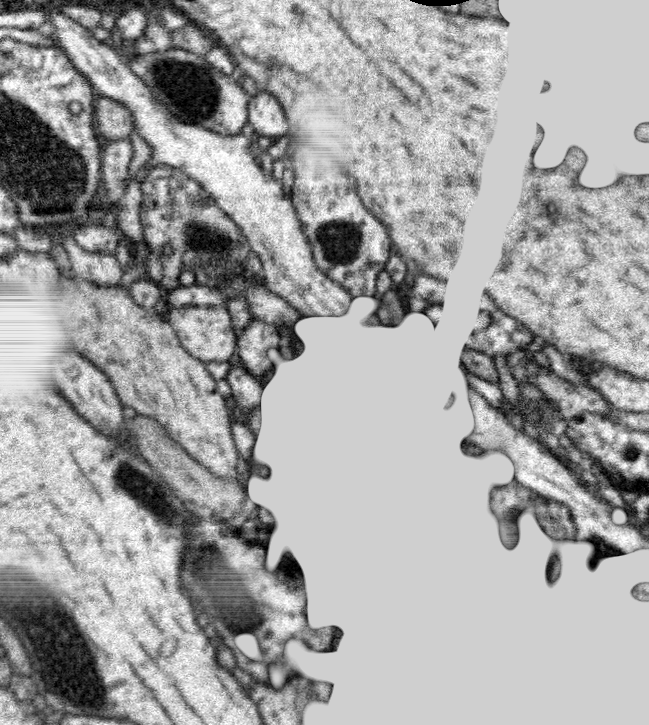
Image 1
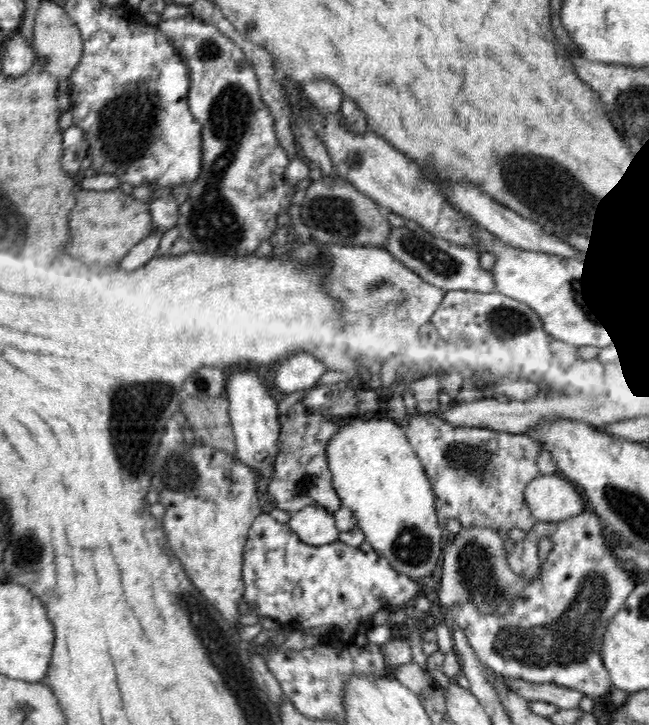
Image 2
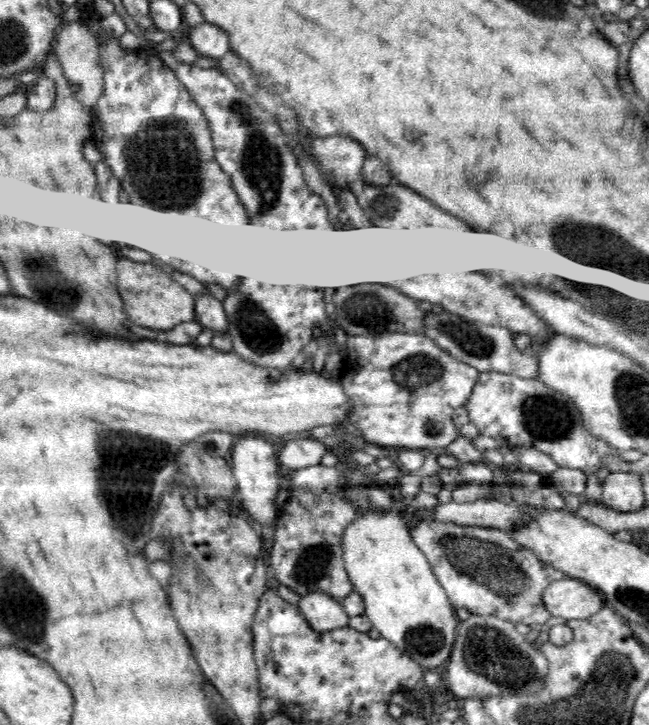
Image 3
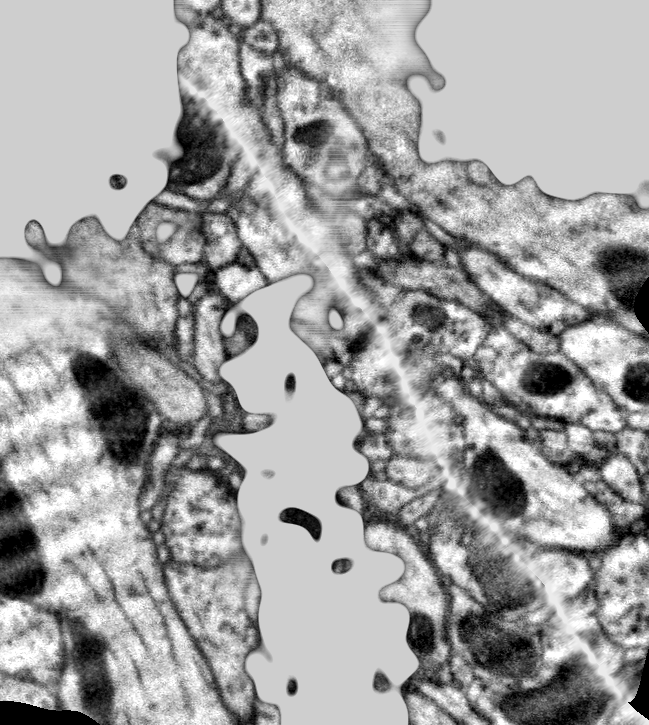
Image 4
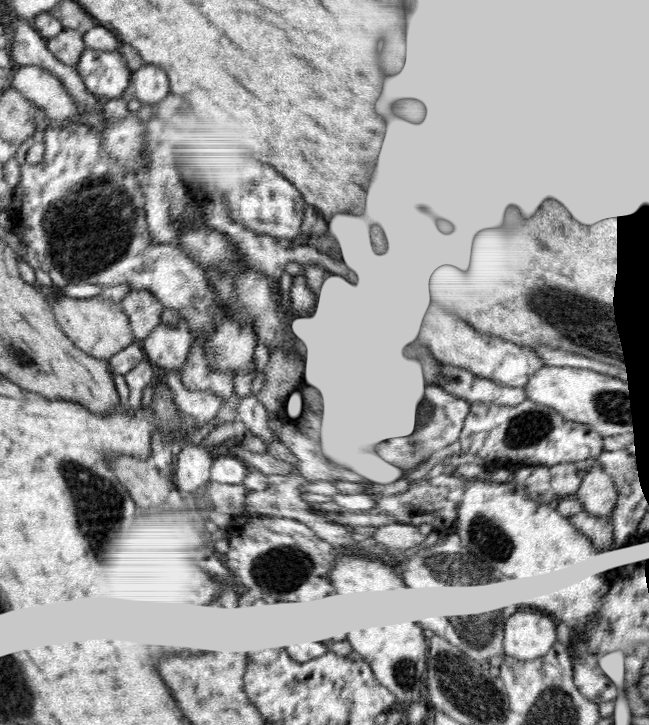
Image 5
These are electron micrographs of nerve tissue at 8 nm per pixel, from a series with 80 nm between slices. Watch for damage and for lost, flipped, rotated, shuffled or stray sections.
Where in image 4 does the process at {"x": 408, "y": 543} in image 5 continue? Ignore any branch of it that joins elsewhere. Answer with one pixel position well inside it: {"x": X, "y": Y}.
{"x": 400, "y": 469}

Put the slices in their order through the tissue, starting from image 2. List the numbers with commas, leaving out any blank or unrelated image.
2, 3, 5, 4, 1

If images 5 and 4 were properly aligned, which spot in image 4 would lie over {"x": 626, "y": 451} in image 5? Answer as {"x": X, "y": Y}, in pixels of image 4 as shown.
{"x": 645, "y": 430}

